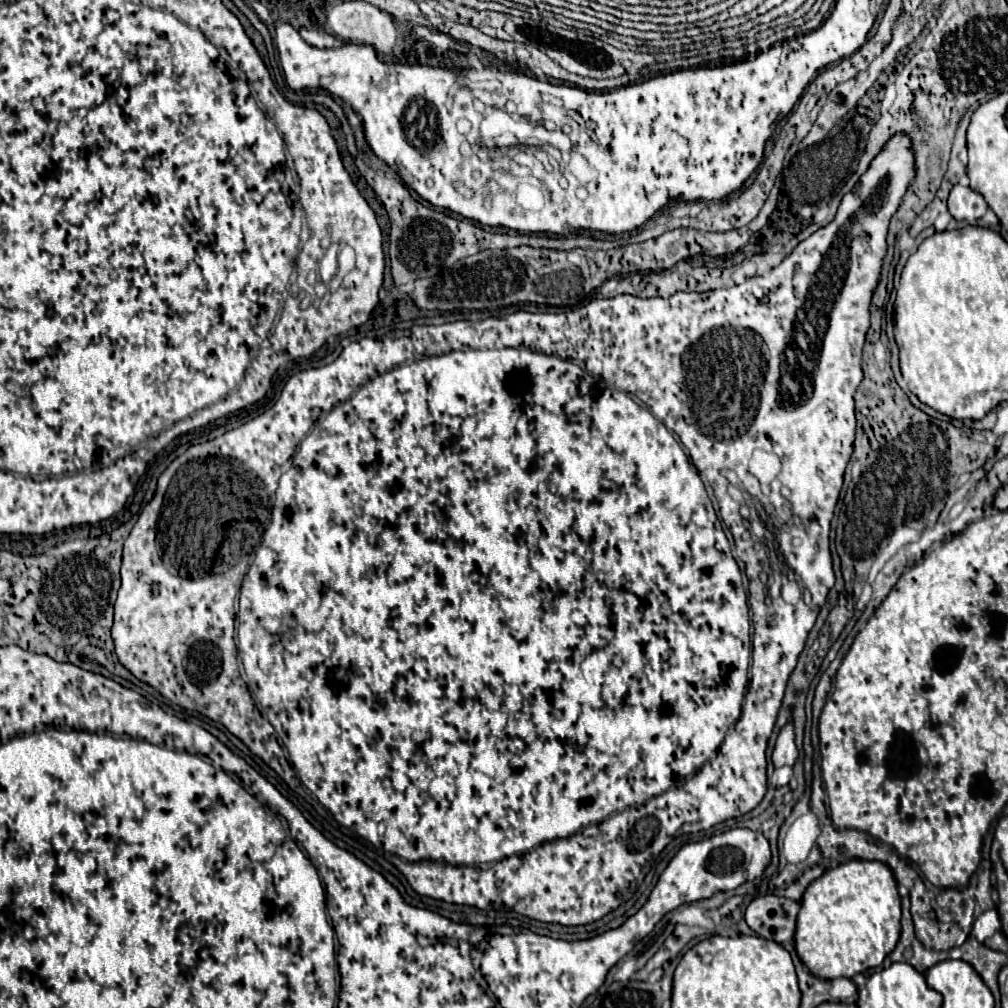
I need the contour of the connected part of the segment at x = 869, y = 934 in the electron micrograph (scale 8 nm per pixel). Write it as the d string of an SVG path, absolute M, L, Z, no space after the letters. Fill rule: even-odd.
M850 860L844 862L820 878L816 878L802 896L802 908L796 922L796 954L808 966L808 970L824 980L852 978L858 972L876 968L892 952L900 938L900 896L892 870L876 860Z

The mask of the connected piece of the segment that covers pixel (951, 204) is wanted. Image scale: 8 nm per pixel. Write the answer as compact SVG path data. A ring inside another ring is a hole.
M956 184L948 196L948 210L954 216L954 220L958 220L958 222L962 222L962 220L974 222L986 214L988 204L974 190Z

